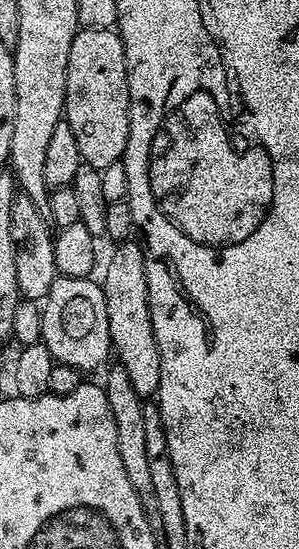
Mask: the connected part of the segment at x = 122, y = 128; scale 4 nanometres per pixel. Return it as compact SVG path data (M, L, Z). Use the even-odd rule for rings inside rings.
M80 28L73 36L63 112L77 139L79 157L86 165L88 162L95 172L101 172L122 159L129 140L129 76L123 39L114 29Z

